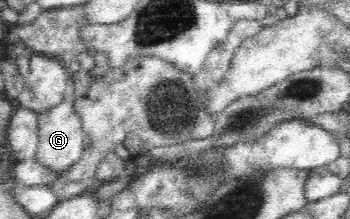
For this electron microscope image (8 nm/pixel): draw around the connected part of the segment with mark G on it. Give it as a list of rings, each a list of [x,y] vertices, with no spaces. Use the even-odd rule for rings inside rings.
[[[61,101],[53,109],[38,114],[38,146],[34,159],[37,163],[44,165],[47,170],[61,174],[69,170],[71,165],[81,157],[85,149],[83,146],[85,136],[82,121],[75,113],[73,102]]]

